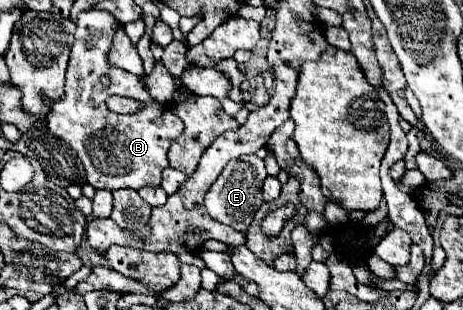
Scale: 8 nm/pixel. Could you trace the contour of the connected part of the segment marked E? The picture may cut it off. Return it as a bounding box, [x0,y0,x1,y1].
[204,154,268,232]

